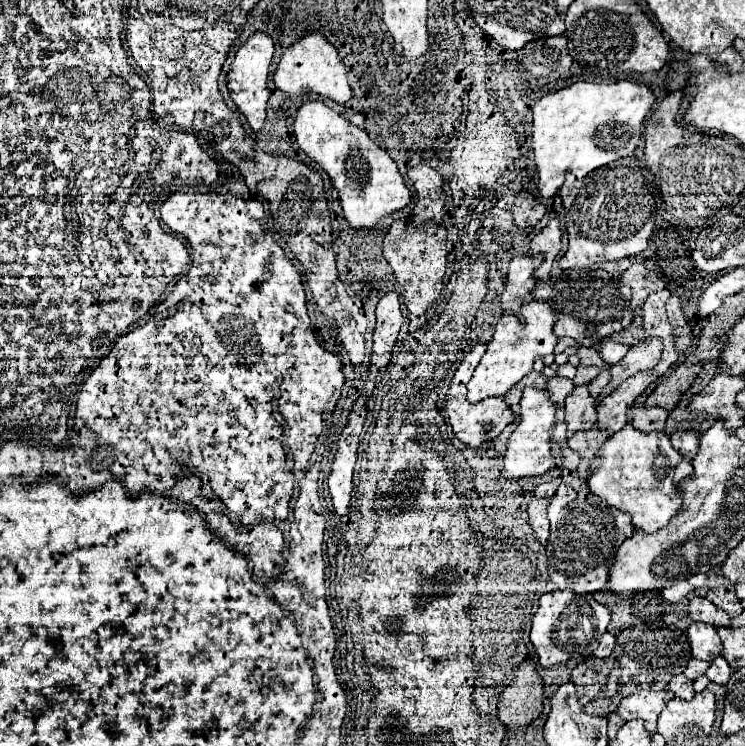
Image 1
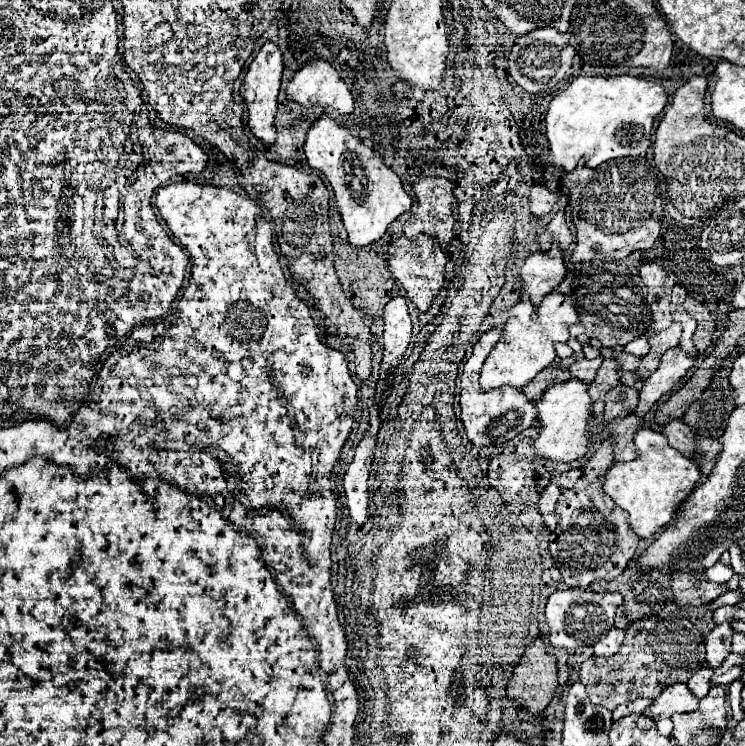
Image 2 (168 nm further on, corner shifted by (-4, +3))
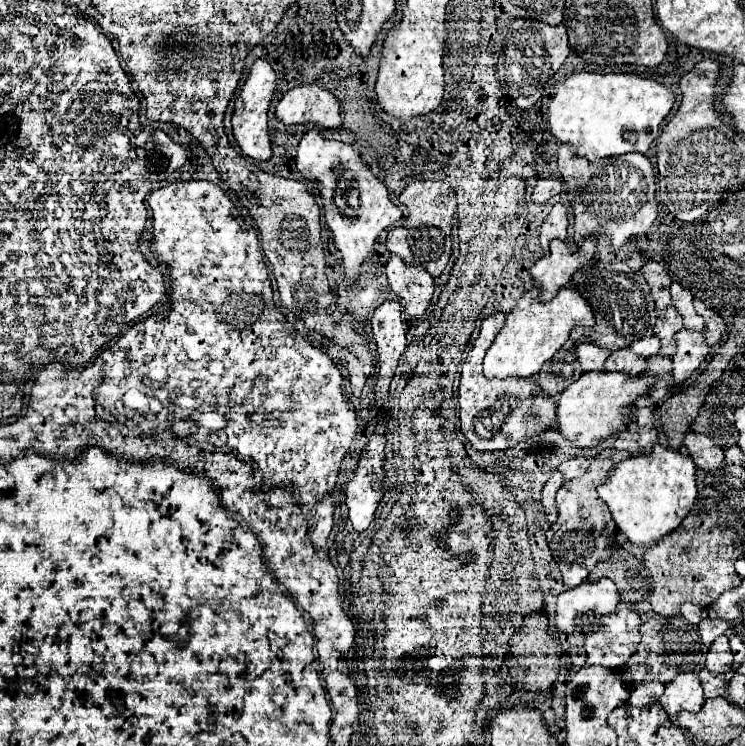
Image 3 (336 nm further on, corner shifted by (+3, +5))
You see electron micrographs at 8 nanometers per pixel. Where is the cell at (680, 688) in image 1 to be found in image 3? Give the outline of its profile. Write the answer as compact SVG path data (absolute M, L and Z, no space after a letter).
M707 668L699 672L699 678L705 688L705 698L717 698L725 696L725 686L727 686L727 676L725 674L711 674Z

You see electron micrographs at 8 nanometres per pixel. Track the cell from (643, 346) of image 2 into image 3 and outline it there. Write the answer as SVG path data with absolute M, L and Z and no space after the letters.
M651 336L651 338L643 338L639 342L635 342L631 346L631 350L635 354L641 354L643 358L649 358L649 356L659 356L661 354L661 340L657 336Z

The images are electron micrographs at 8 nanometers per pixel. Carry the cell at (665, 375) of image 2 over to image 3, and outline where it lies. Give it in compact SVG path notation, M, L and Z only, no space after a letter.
M683 328L675 334L675 342L677 342L677 354L673 356L673 364L675 364L673 376L675 382L681 382L701 366L701 362L709 356L711 348L705 342L703 330Z

